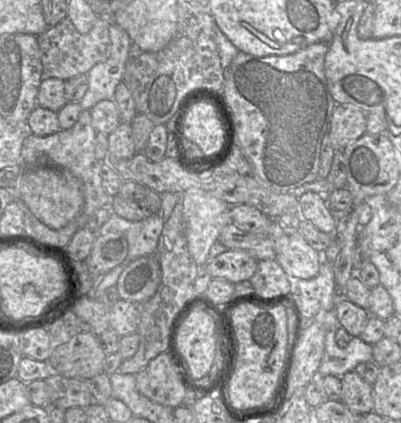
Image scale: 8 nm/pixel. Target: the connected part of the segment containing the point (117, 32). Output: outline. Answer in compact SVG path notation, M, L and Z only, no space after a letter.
M116 23L110 24L108 31L111 53L106 61L97 63L87 73L88 89L79 102L83 110L92 109L102 100L114 99L116 87L123 80L132 41Z

